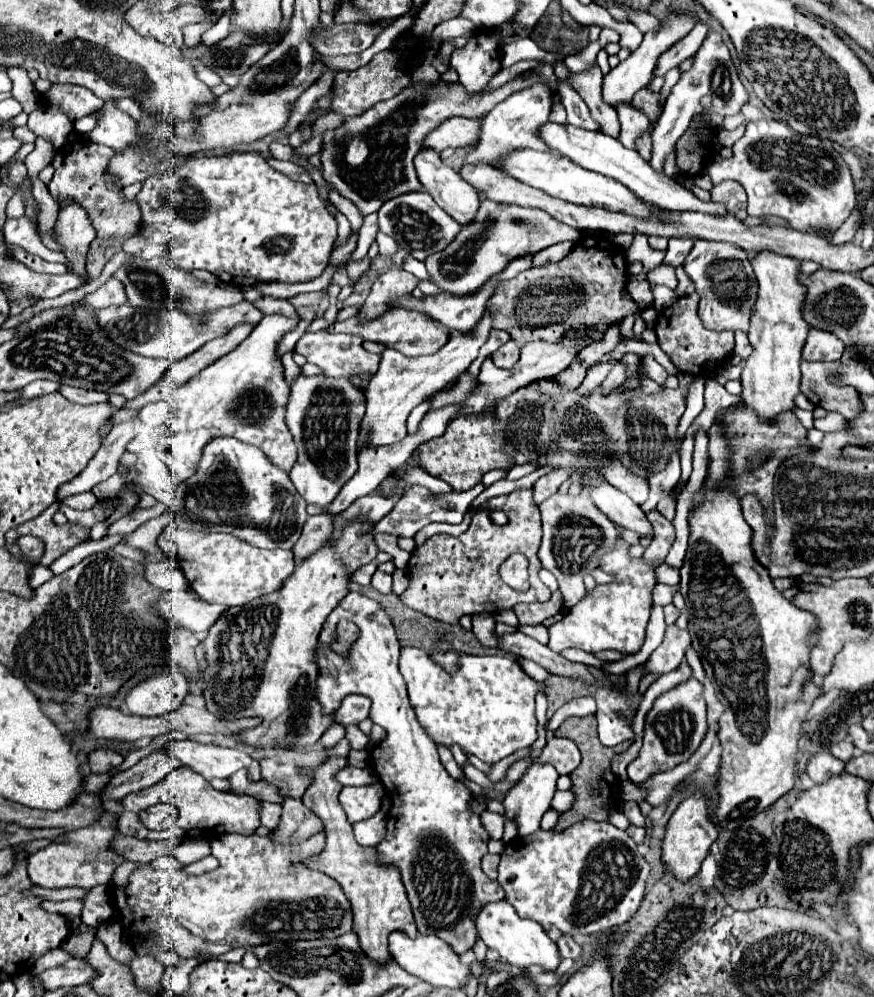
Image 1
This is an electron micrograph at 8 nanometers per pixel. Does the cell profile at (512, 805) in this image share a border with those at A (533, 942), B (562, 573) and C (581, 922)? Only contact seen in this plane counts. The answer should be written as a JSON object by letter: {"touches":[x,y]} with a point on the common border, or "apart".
{"A":"apart","B":"apart","C":{"touches":[529,835]}}

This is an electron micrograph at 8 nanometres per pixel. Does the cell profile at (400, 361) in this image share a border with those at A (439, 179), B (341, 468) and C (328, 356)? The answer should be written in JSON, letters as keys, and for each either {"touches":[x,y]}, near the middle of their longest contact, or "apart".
{"A":"apart","B":{"touches":[362,420]},"C":{"touches":[377,369]}}

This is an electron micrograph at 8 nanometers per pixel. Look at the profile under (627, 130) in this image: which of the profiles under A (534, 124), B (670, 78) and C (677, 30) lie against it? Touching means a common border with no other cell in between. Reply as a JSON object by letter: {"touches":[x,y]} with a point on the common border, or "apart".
{"A":"apart","B":"apart","C":{"touches":[621,103]}}

